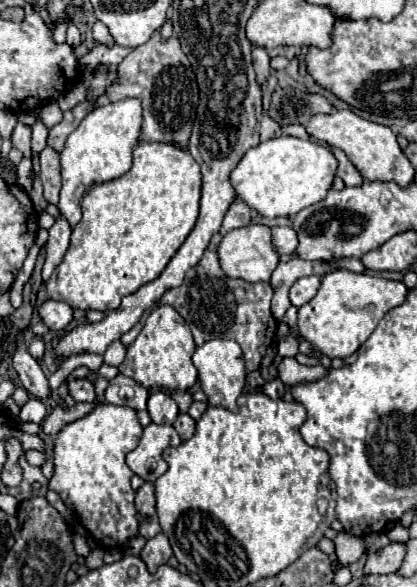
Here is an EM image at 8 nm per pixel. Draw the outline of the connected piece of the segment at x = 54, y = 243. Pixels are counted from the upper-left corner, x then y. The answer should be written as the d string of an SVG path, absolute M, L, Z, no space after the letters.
M58 218L56 224L48 230L48 234L50 234L50 238L48 238L48 246L46 246L46 262L44 262L44 268L42 268L44 280L48 280L48 276L60 264L60 260L64 258L64 254L68 250L70 224L64 218Z

